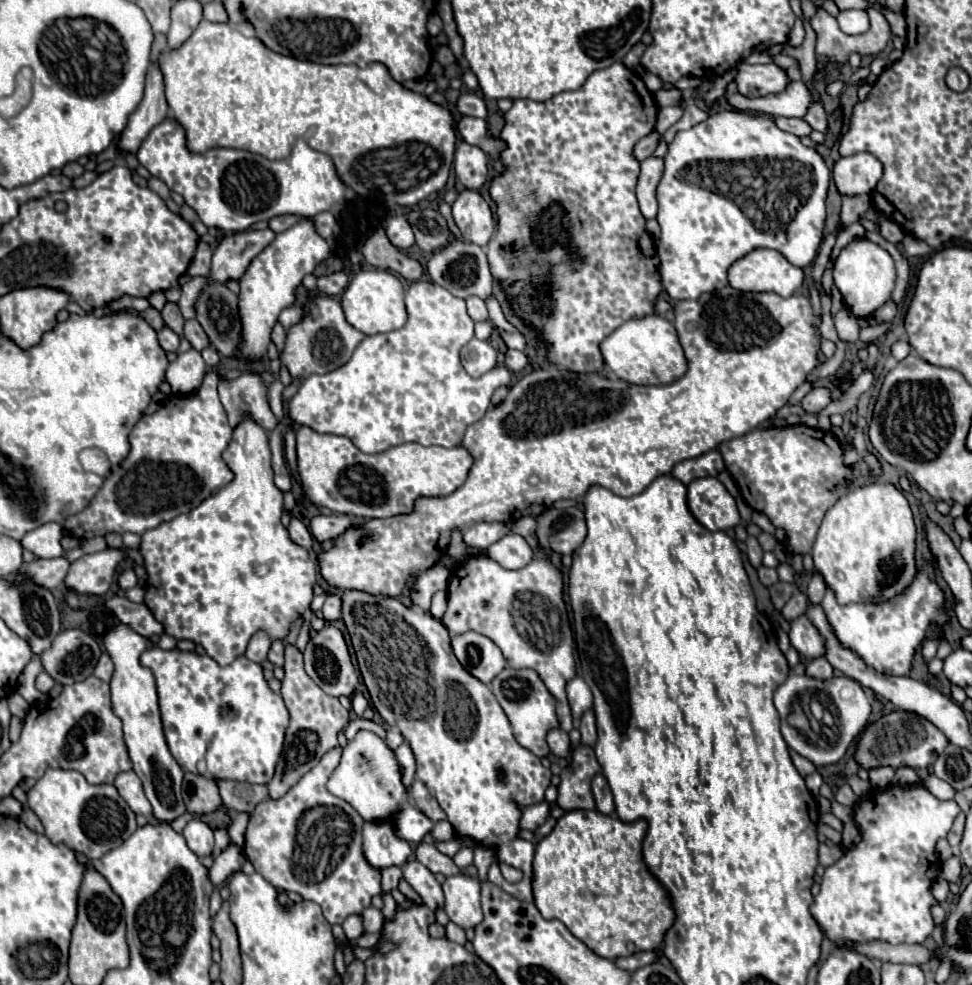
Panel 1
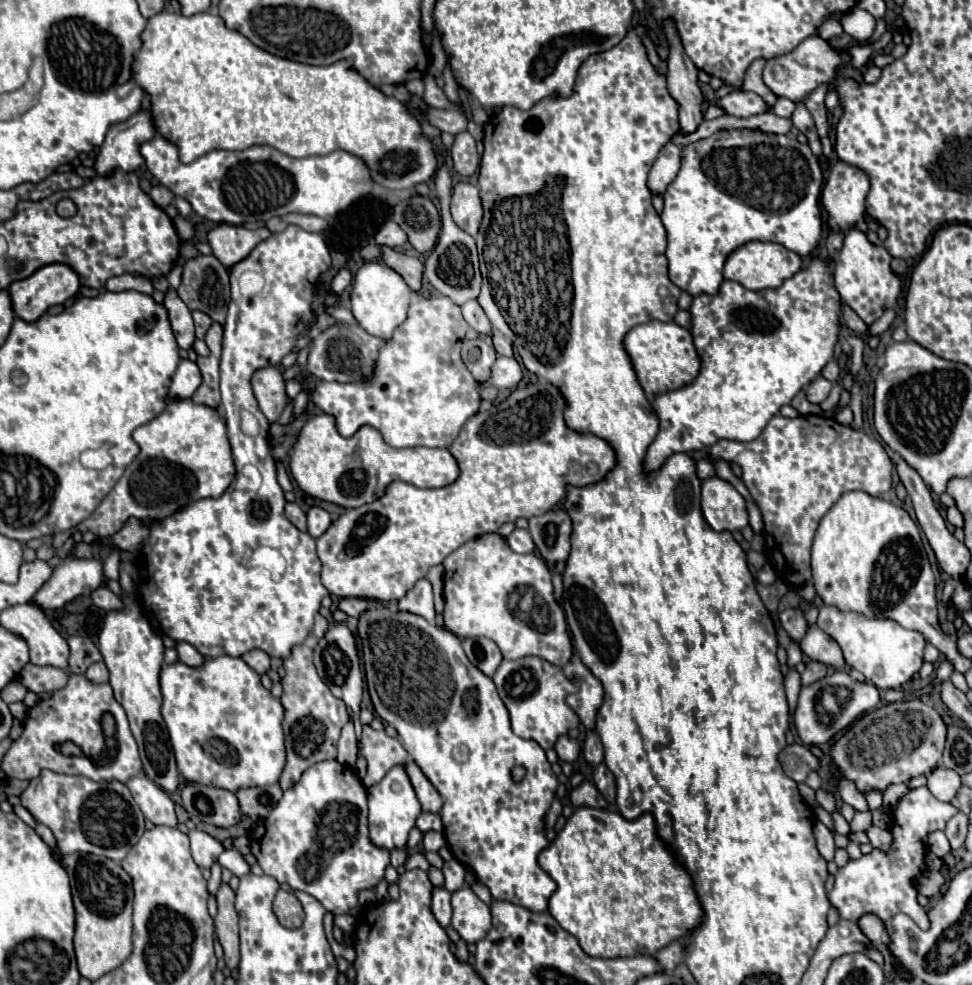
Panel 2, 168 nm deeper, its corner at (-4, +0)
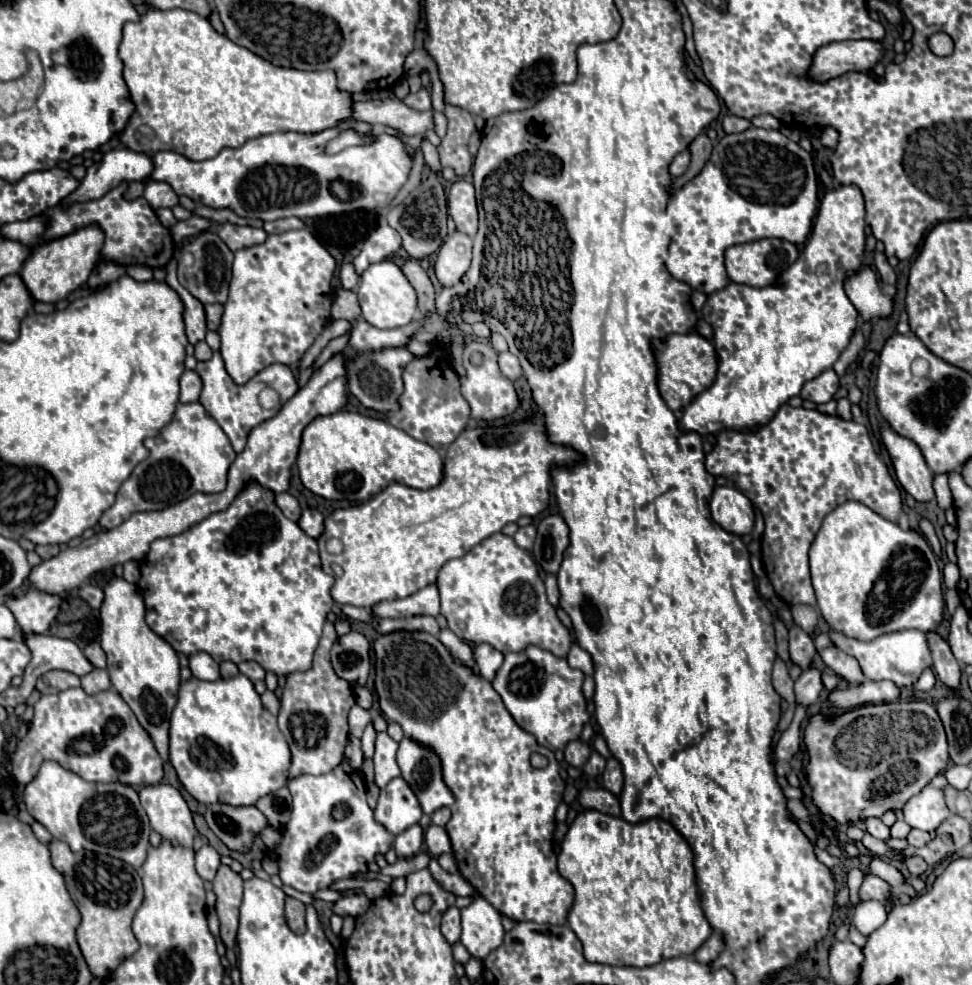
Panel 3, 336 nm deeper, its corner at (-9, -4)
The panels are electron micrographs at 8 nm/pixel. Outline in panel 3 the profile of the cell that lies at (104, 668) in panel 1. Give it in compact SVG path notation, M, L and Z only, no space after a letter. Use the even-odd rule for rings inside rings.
M93 669L91 673L81 677L81 687L85 689L85 693L99 693L111 687L109 681L109 673L105 669Z

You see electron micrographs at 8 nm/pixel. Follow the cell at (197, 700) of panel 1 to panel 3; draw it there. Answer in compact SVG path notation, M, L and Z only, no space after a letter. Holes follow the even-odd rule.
M239 673L235 677L229 677L229 679L217 679L217 681L201 681L201 679L195 679L191 677L189 681L181 681L181 687L179 687L179 693L177 693L177 705L173 709L173 715L171 715L171 729L169 729L169 759L171 759L171 765L175 767L183 787L199 801L199 803L229 803L229 805L255 805L255 801L267 793L273 793L275 789L281 789L285 783L287 783L287 769L289 769L289 763L291 763L291 753L289 753L289 745L277 725L277 717L271 715L265 705L261 703L261 697L259 693L255 691L255 685L253 681Z

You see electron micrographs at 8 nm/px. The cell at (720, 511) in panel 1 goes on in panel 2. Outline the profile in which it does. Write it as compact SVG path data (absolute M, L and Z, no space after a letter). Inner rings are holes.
M720 477L702 481L702 513L716 531L740 531L748 525L744 497Z

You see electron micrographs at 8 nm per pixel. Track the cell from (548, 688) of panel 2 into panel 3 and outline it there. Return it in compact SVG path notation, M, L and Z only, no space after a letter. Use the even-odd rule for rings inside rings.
M531 645L531 649L523 653L505 655L505 663L495 675L493 689L501 695L507 711L523 731L535 735L539 745L557 751L565 749L569 741L579 739L583 725L589 721L581 691L583 677L585 675L579 669L571 669L565 659Z

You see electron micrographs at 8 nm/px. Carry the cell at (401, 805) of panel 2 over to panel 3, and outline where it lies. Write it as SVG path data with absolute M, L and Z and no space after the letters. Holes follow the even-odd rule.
M395 777L381 789L377 807L375 807L375 821L381 823L391 835L399 835L405 829L419 823L423 811L421 805L407 785L403 777Z

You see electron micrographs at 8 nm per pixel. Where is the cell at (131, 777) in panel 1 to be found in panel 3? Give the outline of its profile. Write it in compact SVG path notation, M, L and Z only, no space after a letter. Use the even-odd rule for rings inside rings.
M157 783L157 785L143 785L139 789L139 797L141 797L141 805L145 809L145 813L149 815L151 827L167 841L175 843L175 845L183 845L183 847L191 847L193 845L193 837L197 835L195 825L193 825L193 817L191 811L185 803L185 799L181 797L181 793L165 783Z

